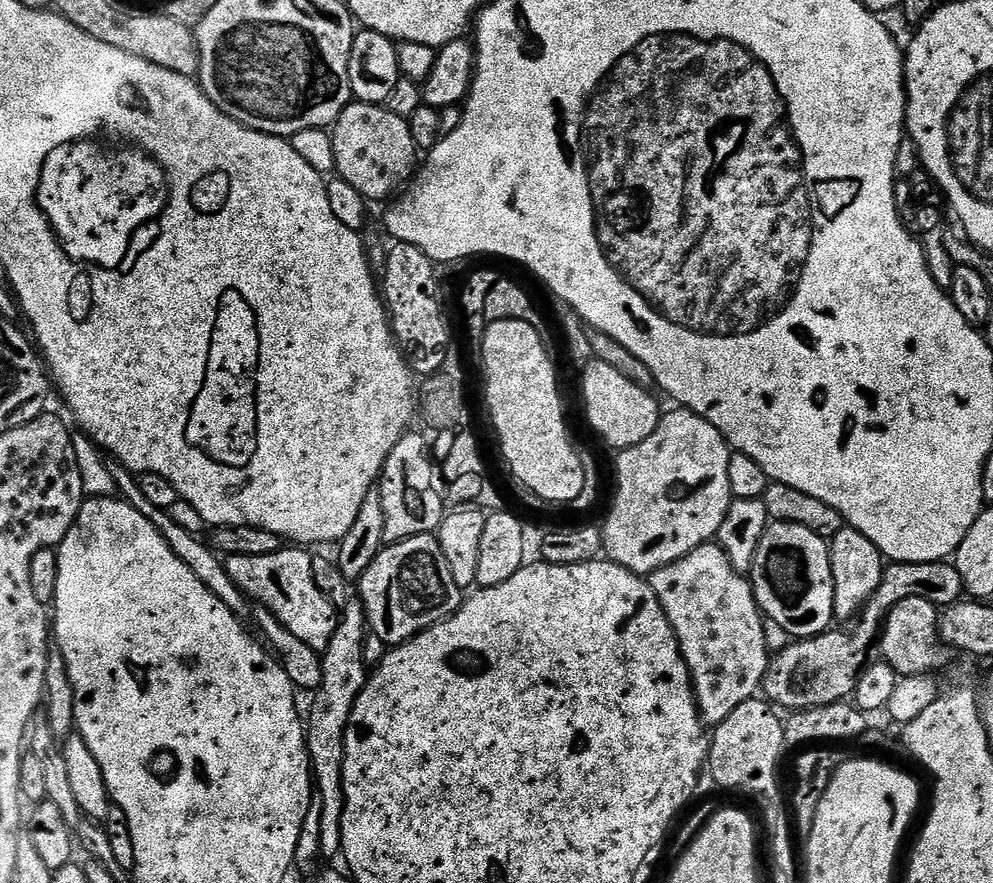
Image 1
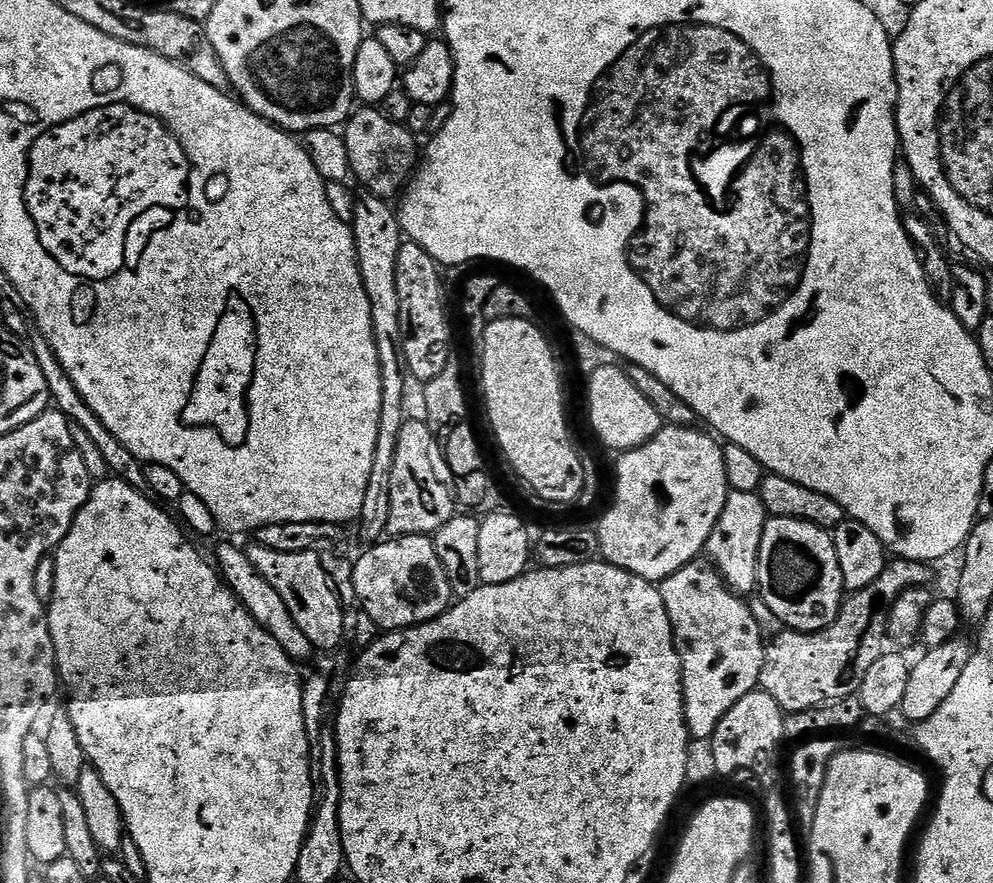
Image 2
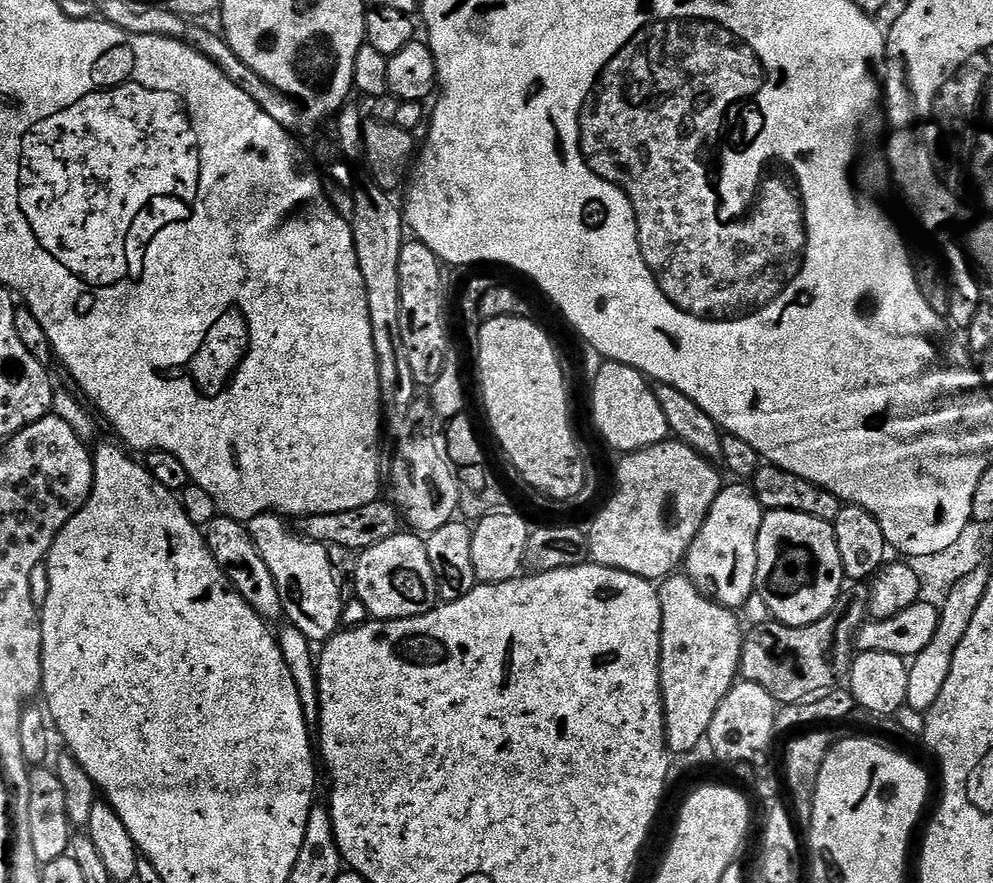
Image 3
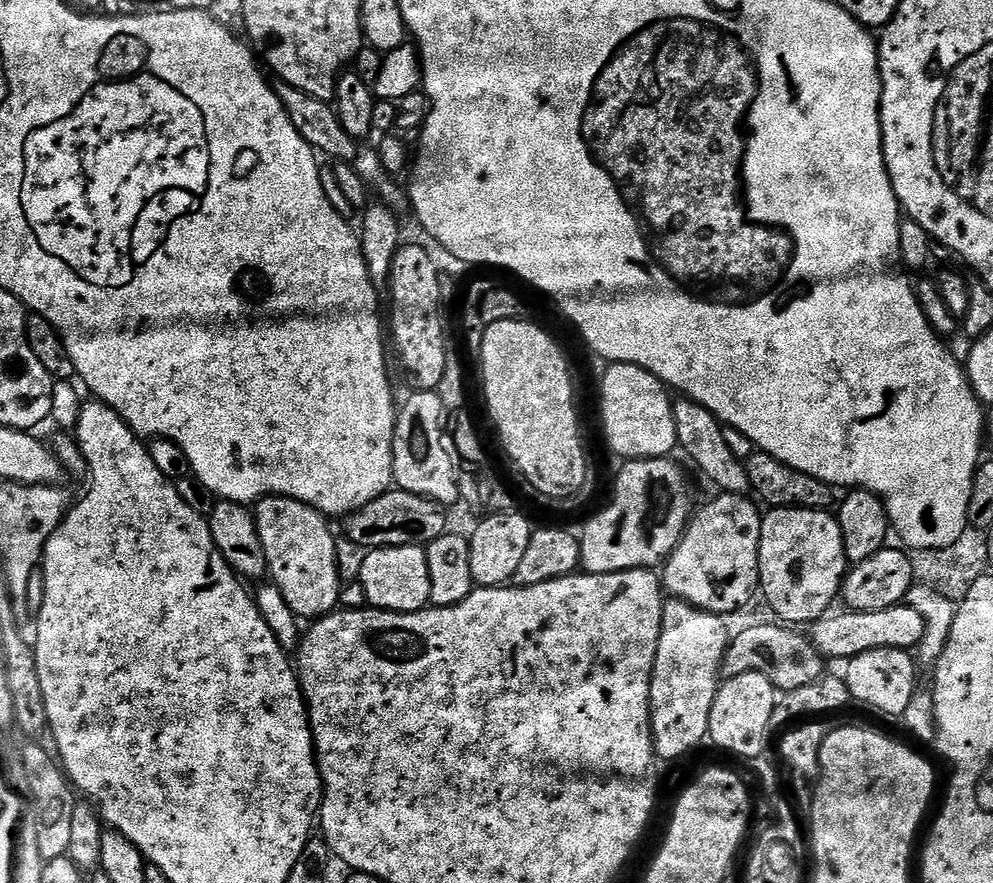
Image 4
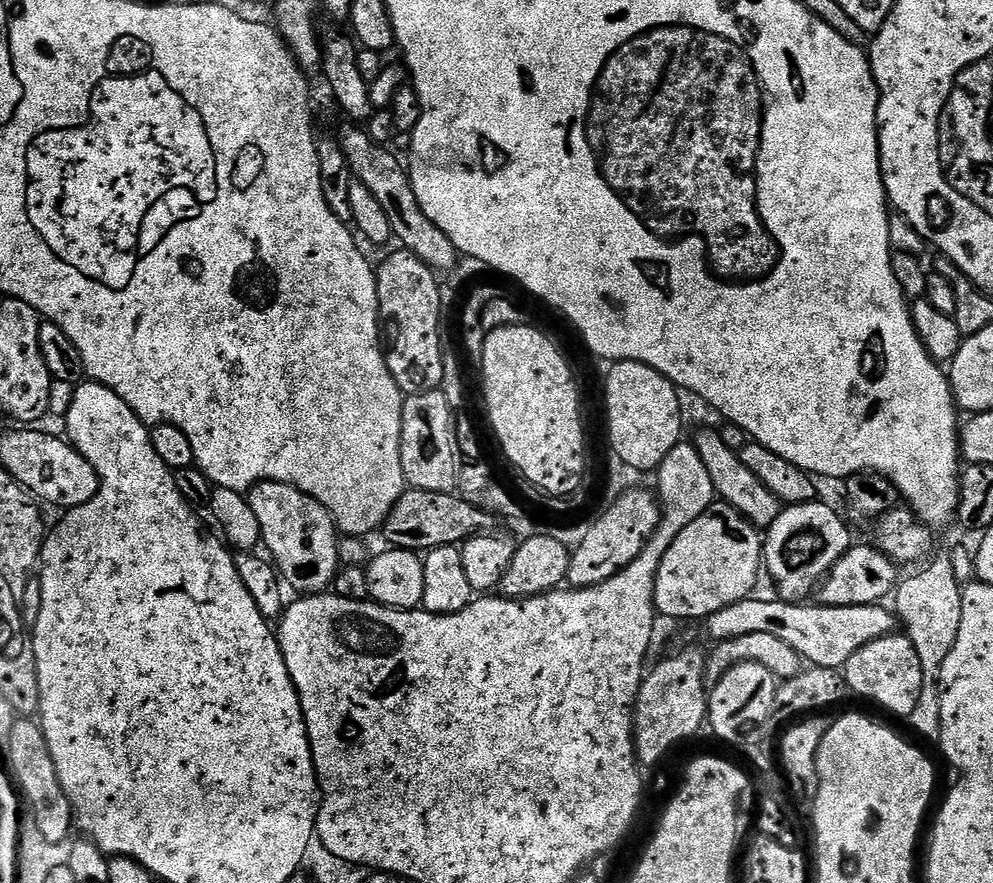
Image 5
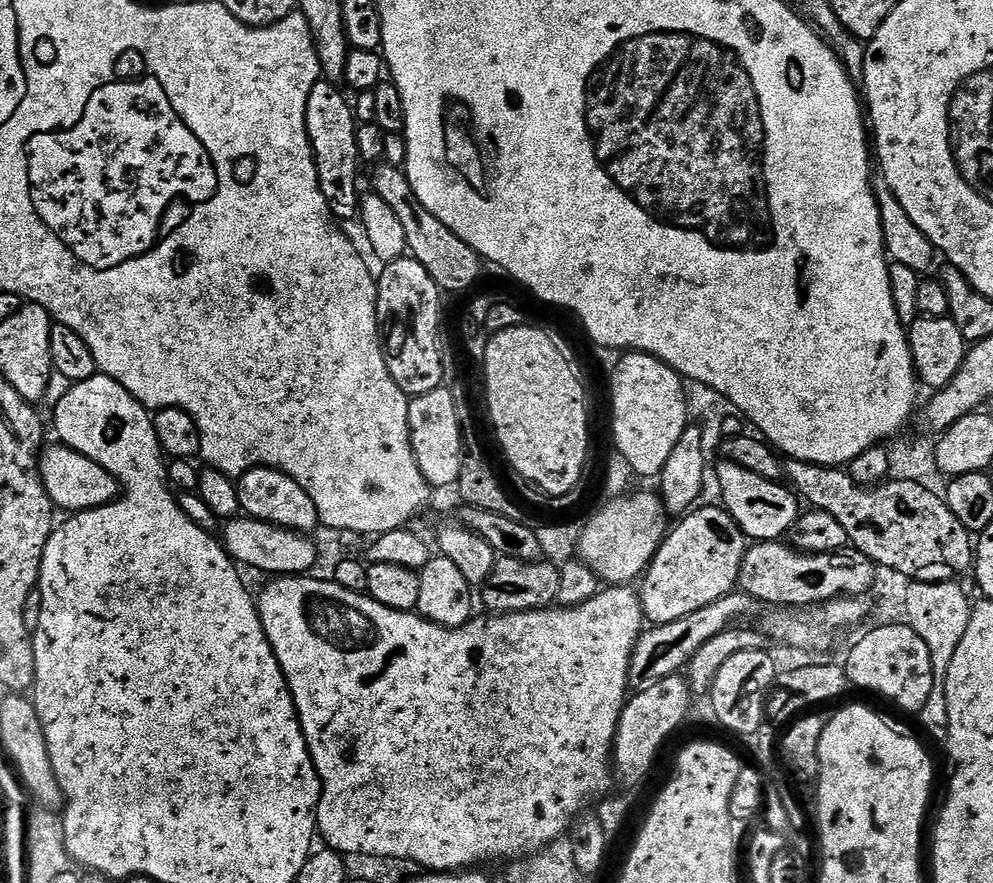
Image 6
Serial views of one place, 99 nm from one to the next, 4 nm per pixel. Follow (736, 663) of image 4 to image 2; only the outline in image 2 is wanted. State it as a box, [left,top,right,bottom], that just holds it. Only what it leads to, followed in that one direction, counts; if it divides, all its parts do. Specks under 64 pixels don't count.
[760,559,930,713]

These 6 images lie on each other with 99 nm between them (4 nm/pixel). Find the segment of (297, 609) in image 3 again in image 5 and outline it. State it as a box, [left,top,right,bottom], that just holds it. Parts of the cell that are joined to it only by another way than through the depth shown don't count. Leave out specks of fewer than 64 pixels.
[247,480,341,594]

